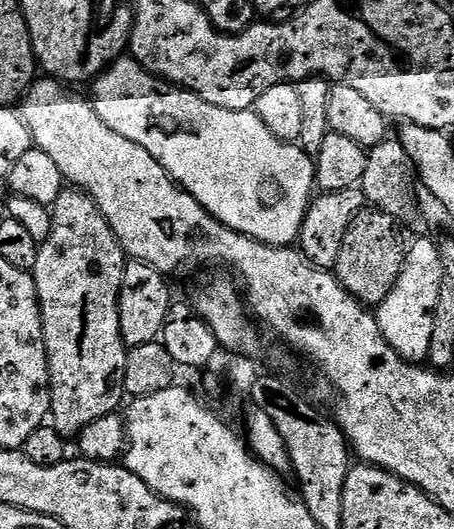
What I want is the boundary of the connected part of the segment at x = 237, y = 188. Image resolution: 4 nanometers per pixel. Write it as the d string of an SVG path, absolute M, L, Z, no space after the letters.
M128 56L121 57L113 62L103 74L93 81L92 85L94 85L92 90L94 94L94 96L92 95L93 110L103 120L103 123L112 128L114 132L118 132L120 136L142 145L146 152L150 152L150 156L154 156L166 168L168 174L177 182L177 185L180 185L188 194L194 196L194 200L198 200L198 204L202 204L202 208L206 208L211 212L223 226L239 234L250 236L256 242L265 242L267 246L292 246L299 239L302 220L306 216L309 206L312 205L312 199L316 190L317 163L313 155L304 147L297 143L278 140L270 132L269 126L257 116L253 109L232 110L218 108L217 105L212 105L208 101L202 100L198 95L190 93L188 90L173 87L169 83L157 79L155 75L149 74L137 60Z

